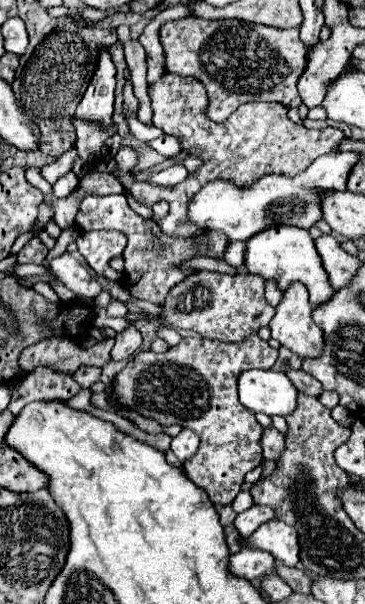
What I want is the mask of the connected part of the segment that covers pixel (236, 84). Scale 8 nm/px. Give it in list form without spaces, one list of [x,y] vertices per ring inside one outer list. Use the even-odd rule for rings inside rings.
[[[184,17],[178,21],[168,21],[160,27],[160,43],[164,47],[166,71],[174,71],[178,75],[190,75],[204,83],[210,105],[208,115],[216,123],[224,123],[242,103],[246,101],[278,101],[284,107],[298,107],[302,103],[296,83],[306,67],[308,47],[298,39],[298,29],[274,29],[256,23],[244,23],[238,19],[220,19],[206,21],[200,17]]]

